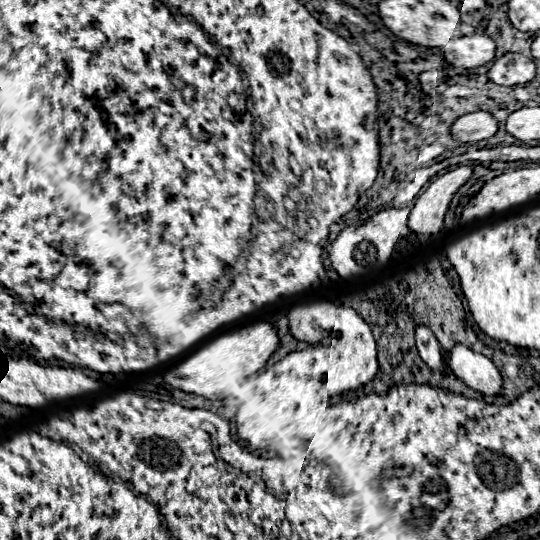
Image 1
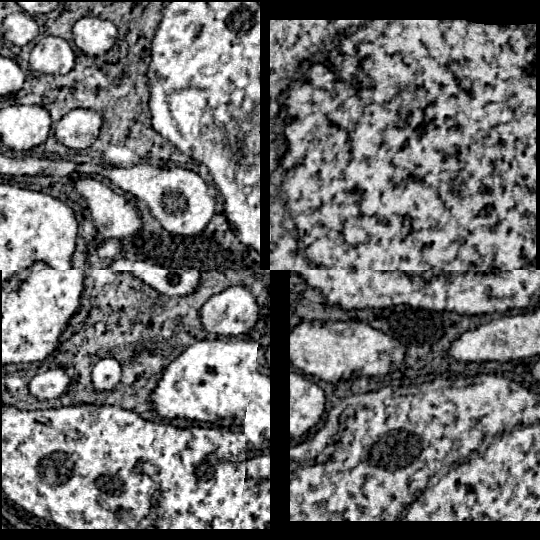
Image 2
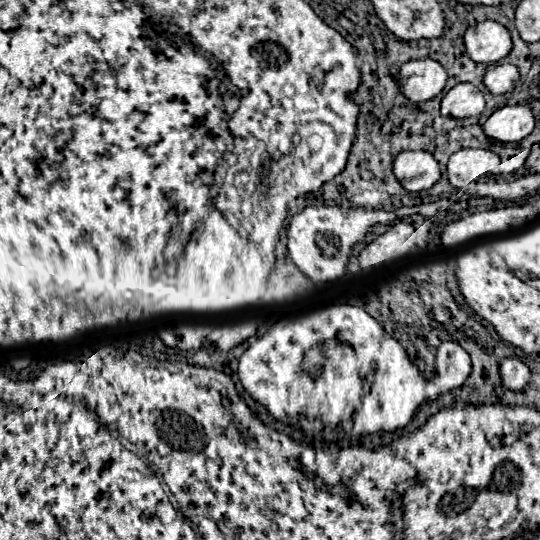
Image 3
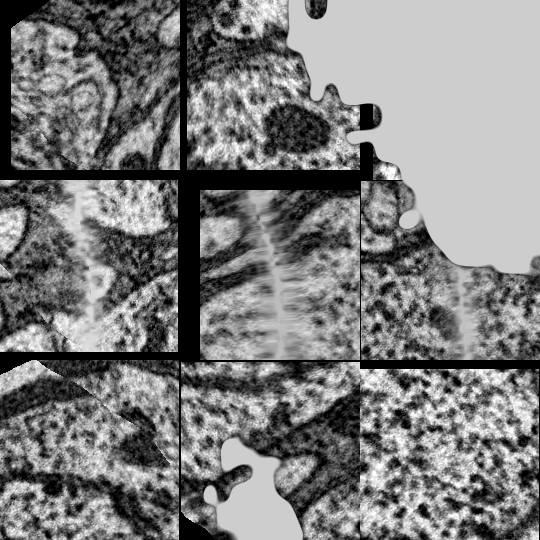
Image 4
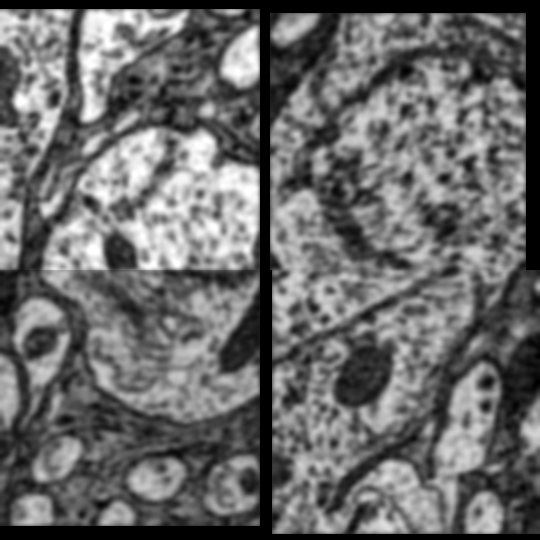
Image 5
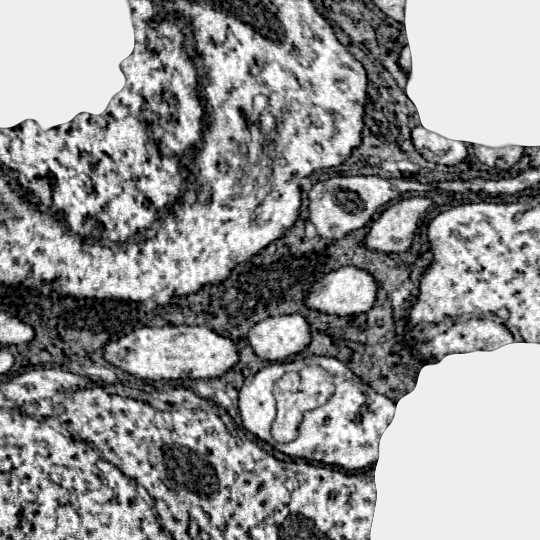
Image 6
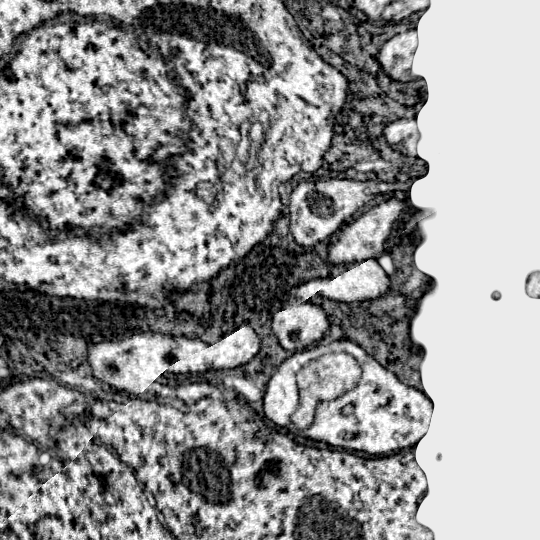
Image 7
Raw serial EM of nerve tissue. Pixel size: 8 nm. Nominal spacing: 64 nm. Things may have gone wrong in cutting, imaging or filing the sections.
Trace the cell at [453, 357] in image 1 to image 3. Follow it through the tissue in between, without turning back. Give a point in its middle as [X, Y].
[515, 374]

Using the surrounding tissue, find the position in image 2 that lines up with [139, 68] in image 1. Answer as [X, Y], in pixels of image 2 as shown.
[386, 86]

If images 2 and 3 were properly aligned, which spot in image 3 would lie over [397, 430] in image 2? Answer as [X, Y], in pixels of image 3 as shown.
[170, 407]

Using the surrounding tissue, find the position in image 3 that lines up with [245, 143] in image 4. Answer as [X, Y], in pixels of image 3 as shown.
[138, 424]

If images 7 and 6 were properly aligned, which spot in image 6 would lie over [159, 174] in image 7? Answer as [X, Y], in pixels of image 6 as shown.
[163, 172]

